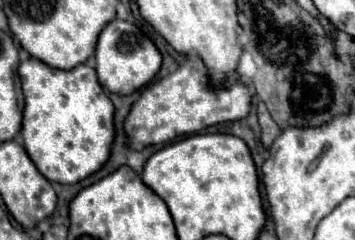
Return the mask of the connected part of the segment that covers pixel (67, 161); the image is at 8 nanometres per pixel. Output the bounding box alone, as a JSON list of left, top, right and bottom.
[18,58,114,184]

